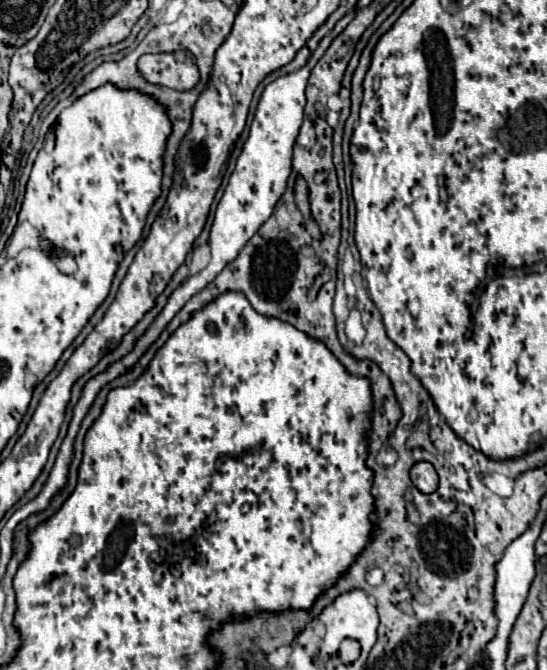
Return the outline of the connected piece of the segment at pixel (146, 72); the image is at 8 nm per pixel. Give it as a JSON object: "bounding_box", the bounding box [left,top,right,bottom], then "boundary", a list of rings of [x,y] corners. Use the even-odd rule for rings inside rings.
{"bounding_box":[138,51,200,91],"boundary":[[[186,51],[142,55],[138,69],[150,83],[160,83],[176,91],[192,89],[200,81],[194,55]]]}

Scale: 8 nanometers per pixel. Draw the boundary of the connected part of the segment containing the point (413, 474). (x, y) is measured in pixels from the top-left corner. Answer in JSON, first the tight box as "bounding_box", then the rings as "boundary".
{"bounding_box":[410,461,438,493],"boundary":[[[422,461],[414,463],[414,467],[410,469],[410,479],[422,493],[434,493],[434,489],[438,489],[436,471],[426,471]]]}

